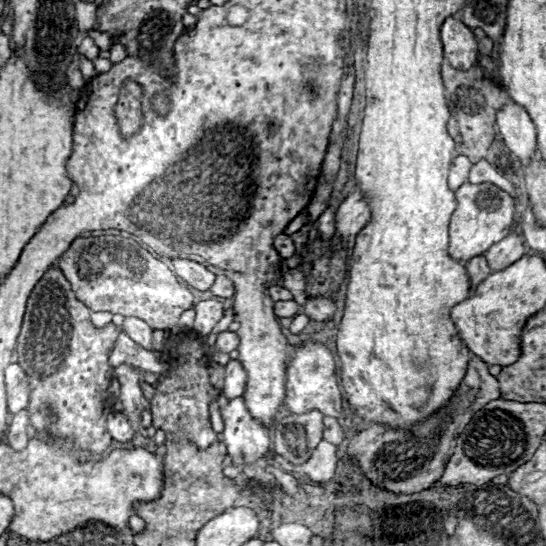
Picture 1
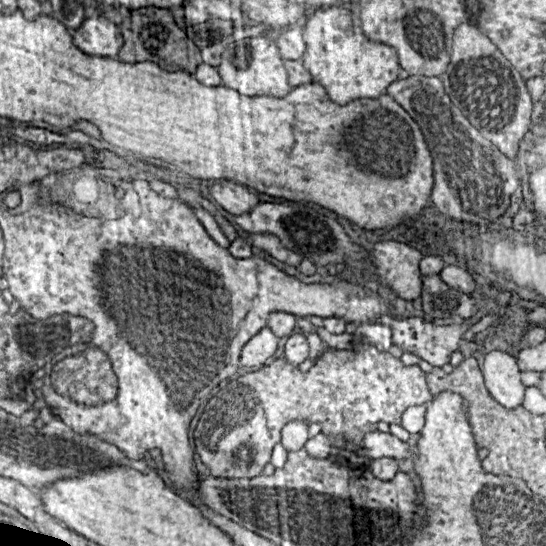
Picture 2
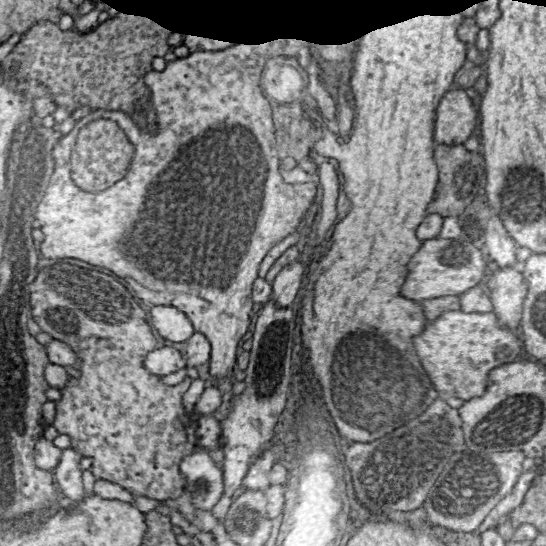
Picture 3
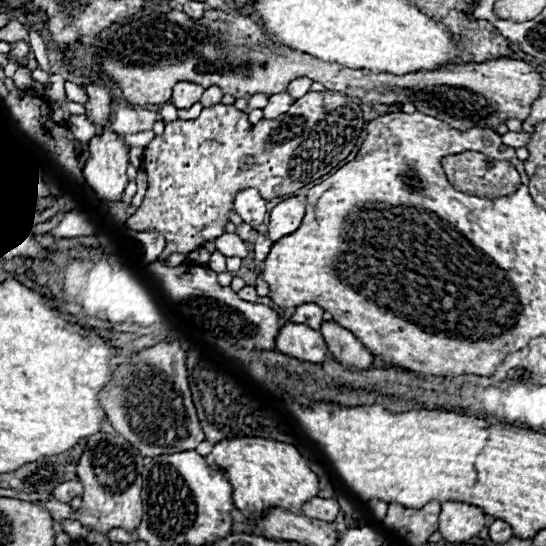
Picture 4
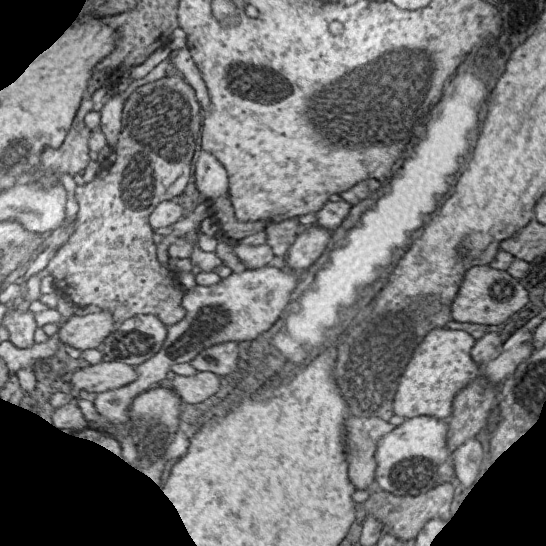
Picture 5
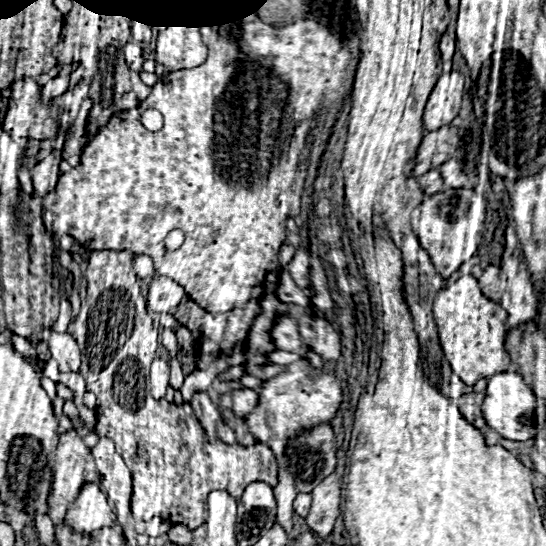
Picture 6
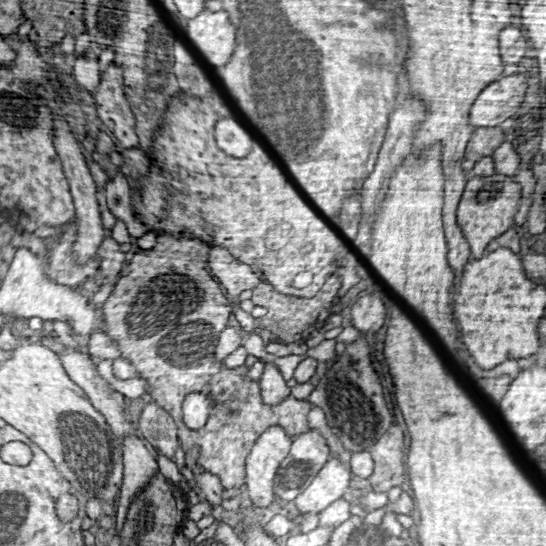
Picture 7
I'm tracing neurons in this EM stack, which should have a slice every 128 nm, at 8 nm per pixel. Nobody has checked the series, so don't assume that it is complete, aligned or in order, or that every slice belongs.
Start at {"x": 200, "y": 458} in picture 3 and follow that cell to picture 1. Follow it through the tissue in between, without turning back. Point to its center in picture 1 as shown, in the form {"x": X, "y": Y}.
{"x": 235, "y": 381}

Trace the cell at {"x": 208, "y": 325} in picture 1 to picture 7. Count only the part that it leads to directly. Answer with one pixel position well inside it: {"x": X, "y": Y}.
{"x": 229, "y": 339}

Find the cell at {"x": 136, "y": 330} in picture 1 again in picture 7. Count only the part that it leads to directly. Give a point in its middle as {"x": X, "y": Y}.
{"x": 21, "y": 291}

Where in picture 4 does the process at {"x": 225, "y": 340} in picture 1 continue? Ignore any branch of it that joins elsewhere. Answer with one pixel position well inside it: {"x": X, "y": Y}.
{"x": 217, "y": 262}

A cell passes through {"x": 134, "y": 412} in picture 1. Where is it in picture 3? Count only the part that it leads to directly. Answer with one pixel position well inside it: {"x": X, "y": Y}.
{"x": 69, "y": 475}

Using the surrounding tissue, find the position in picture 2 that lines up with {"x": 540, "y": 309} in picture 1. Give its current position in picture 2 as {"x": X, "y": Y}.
{"x": 352, "y": 15}

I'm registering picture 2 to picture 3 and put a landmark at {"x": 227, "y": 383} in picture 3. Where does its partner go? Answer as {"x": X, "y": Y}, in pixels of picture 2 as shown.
{"x": 326, "y": 295}

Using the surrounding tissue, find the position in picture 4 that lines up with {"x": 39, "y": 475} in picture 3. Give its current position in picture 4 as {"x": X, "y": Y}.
{"x": 164, "y": 88}

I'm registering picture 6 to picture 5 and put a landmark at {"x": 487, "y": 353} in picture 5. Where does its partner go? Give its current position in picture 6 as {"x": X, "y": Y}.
{"x": 493, "y": 282}

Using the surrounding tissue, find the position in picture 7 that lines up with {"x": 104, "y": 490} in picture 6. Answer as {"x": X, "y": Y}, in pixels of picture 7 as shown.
{"x": 153, "y": 455}

